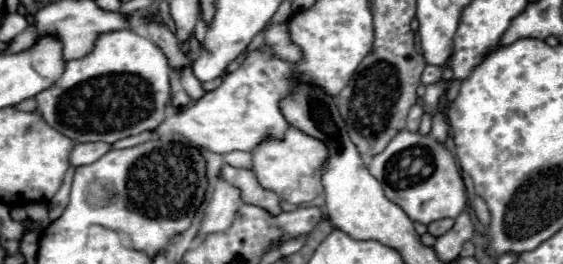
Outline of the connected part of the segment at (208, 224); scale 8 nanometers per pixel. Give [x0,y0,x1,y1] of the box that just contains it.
[198,180,242,236]

